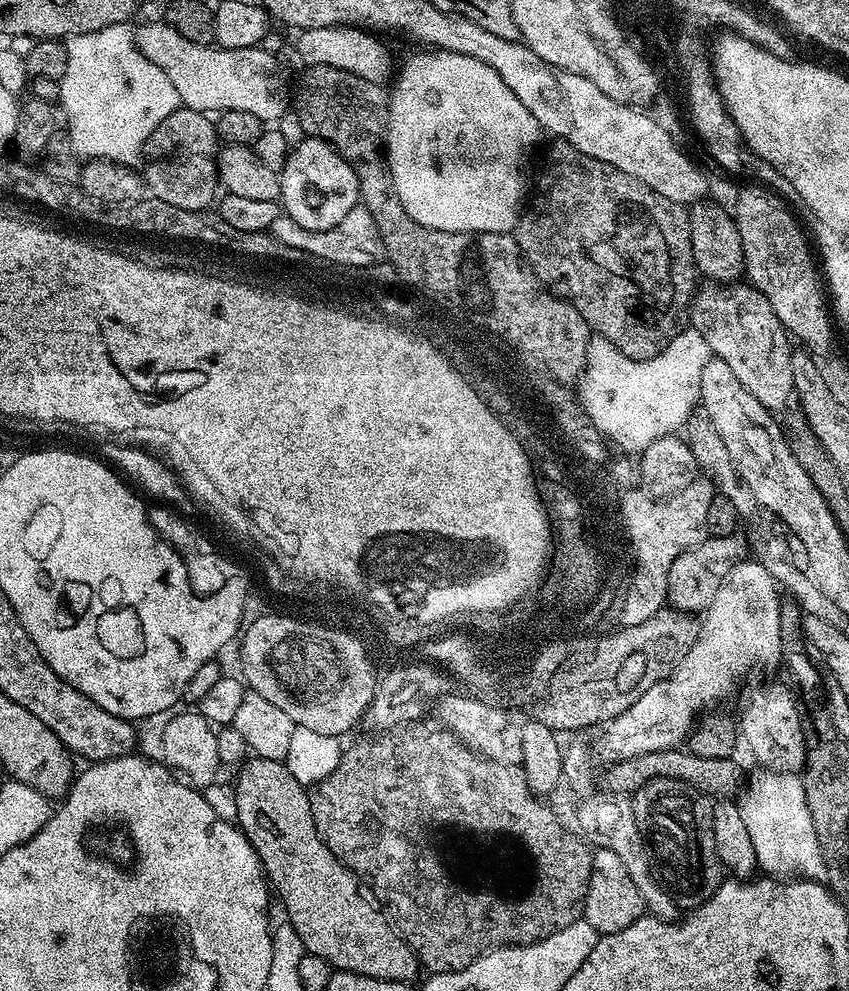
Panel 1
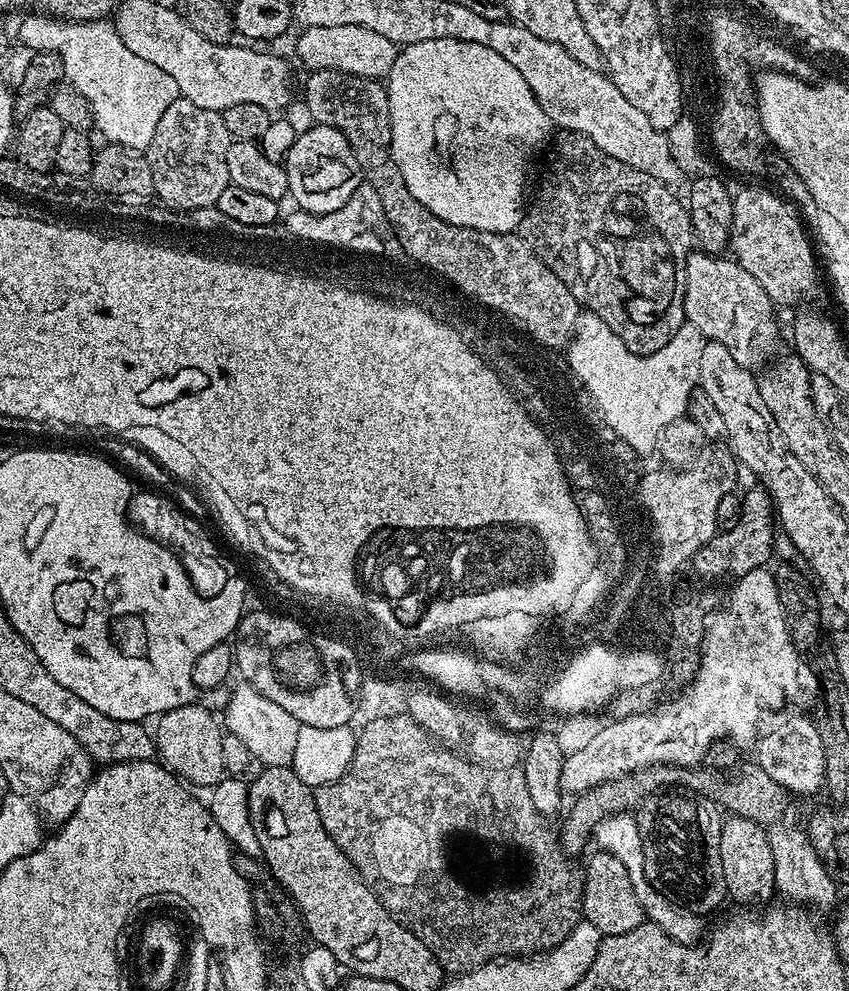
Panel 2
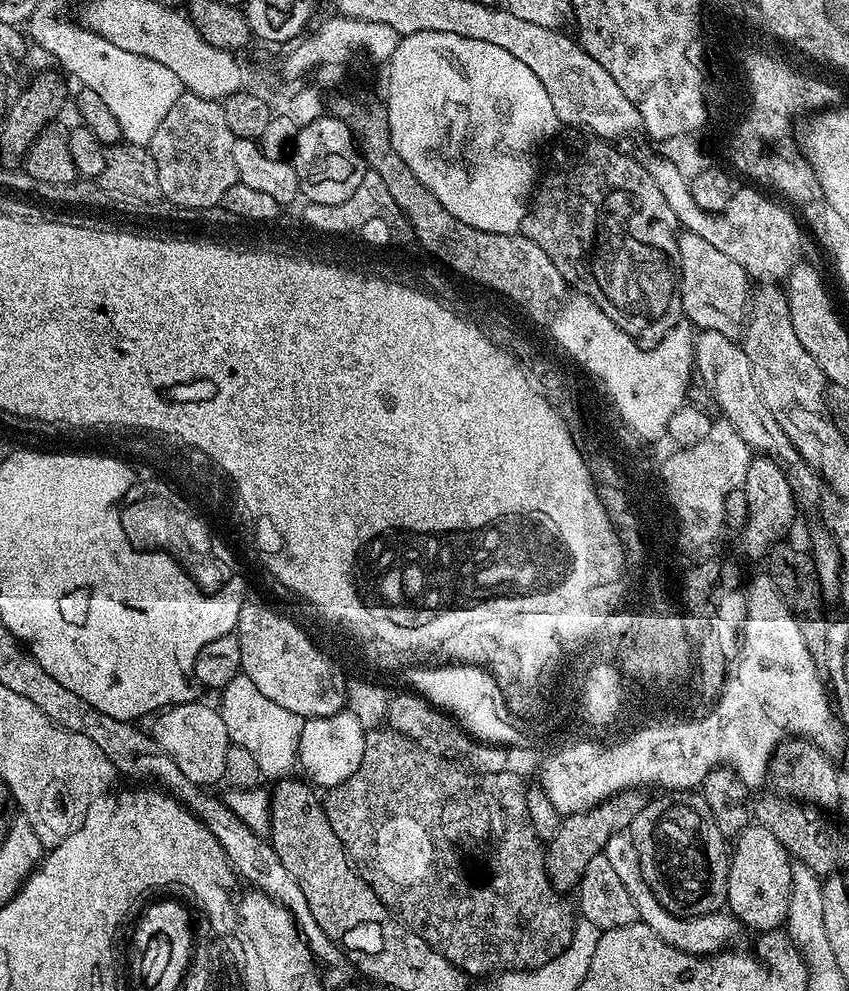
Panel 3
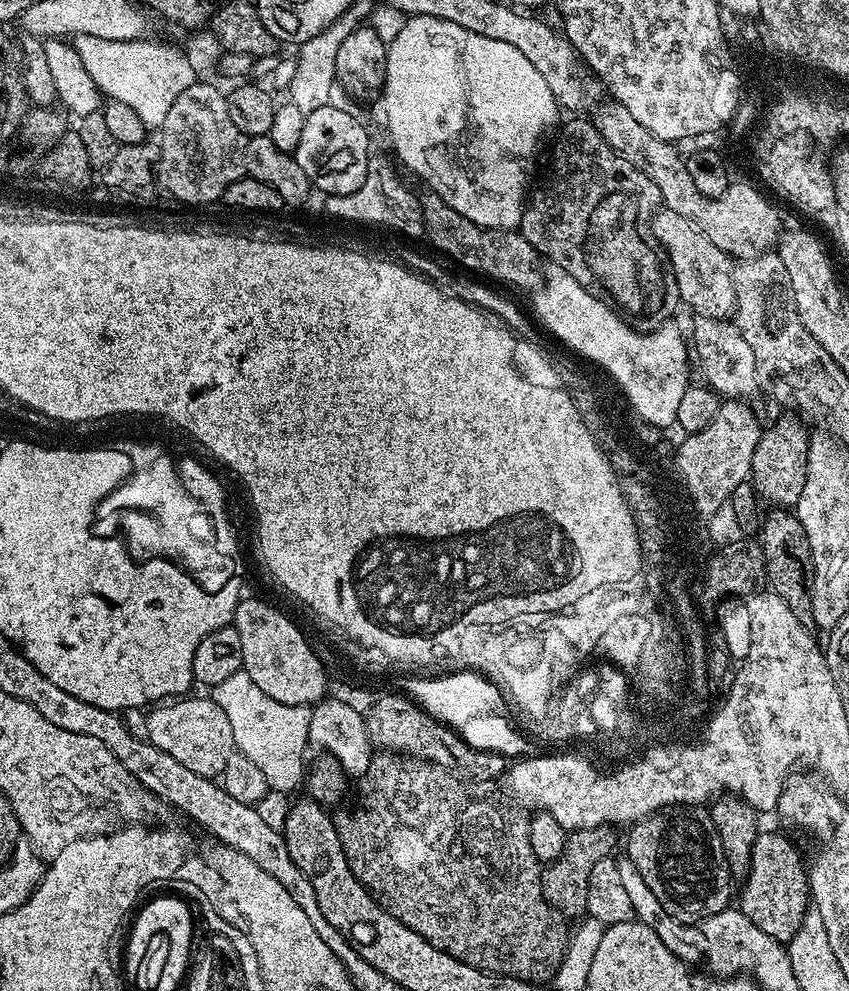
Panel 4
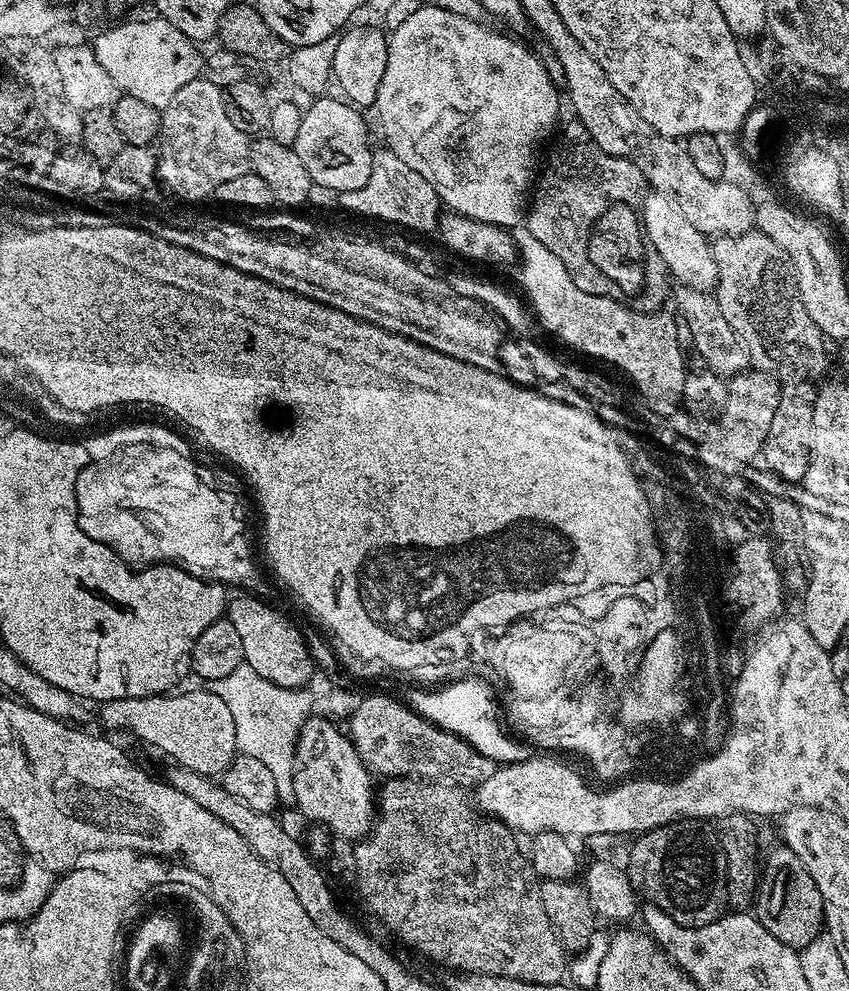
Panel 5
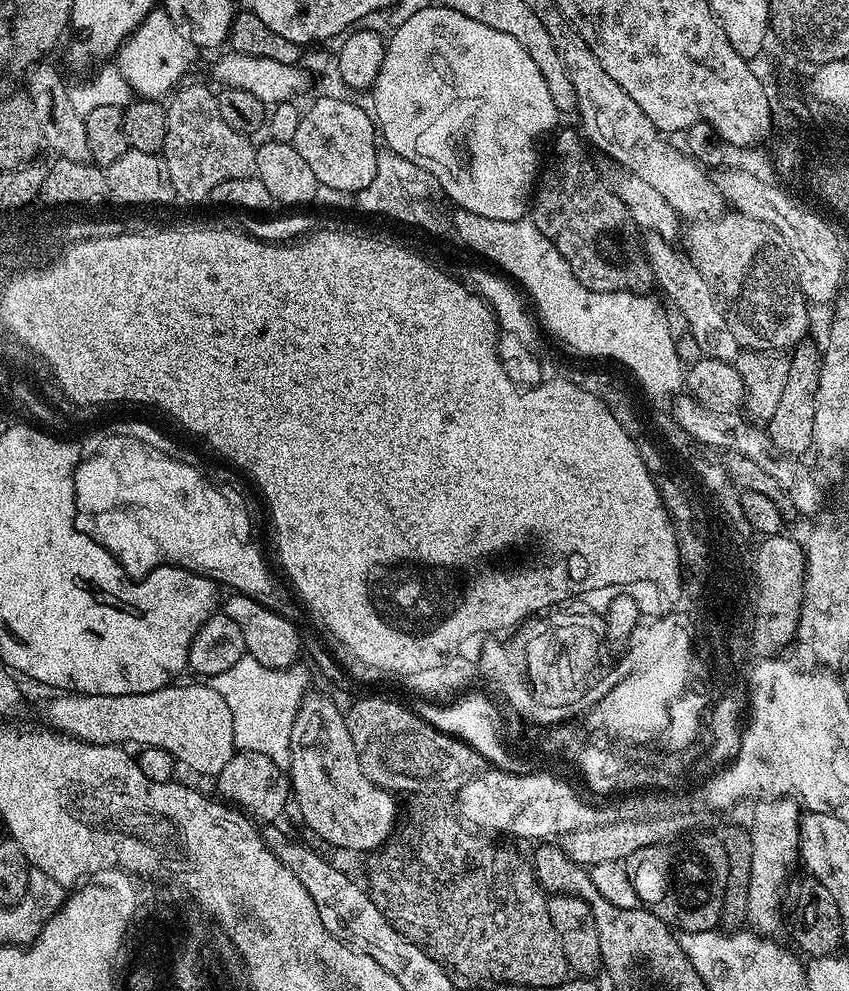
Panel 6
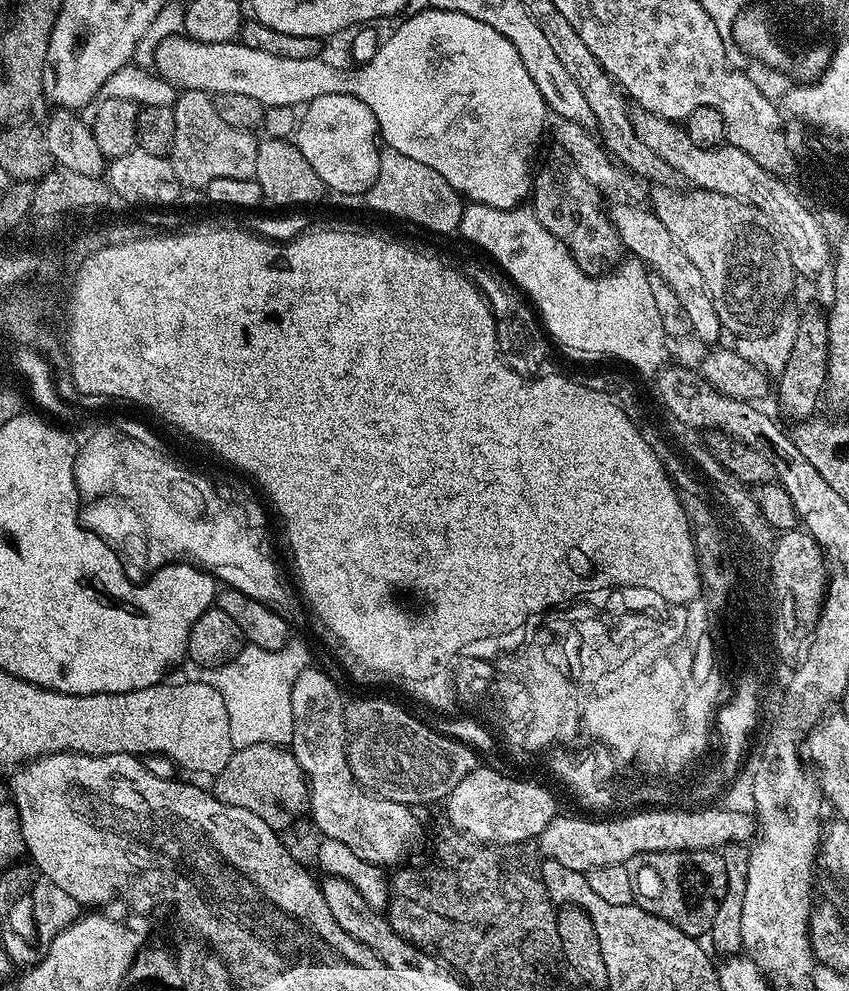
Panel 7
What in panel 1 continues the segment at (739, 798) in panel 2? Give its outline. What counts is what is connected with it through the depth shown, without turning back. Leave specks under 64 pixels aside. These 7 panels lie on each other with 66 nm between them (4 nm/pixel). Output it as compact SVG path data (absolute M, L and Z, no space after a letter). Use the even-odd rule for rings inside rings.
M667 748L657 752L647 752L629 760L617 760L608 772L608 784L613 793L635 794L645 782L654 778L674 778L678 782L686 782L692 788L697 788L709 798L732 798L737 795L736 783L740 776L732 769L731 759L718 757L700 757L689 750Z

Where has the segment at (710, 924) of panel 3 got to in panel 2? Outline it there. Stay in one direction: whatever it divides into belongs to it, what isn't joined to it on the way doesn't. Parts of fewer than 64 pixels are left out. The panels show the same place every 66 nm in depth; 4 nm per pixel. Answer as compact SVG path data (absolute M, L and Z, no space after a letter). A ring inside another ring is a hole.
M627 812L609 814L605 820L598 822L598 826L594 829L594 844L599 851L614 854L614 858L618 858L618 862L622 862L622 867L626 870L627 877L630 878L630 886L634 886L634 895L642 906L647 923L658 926L658 930L662 930L662 934L674 938L674 942L679 944L701 943L702 937L705 935L704 924L700 921L703 919L697 913L670 902L670 898L666 898L661 892L654 890L654 886L646 878L642 838L638 834L635 815Z

